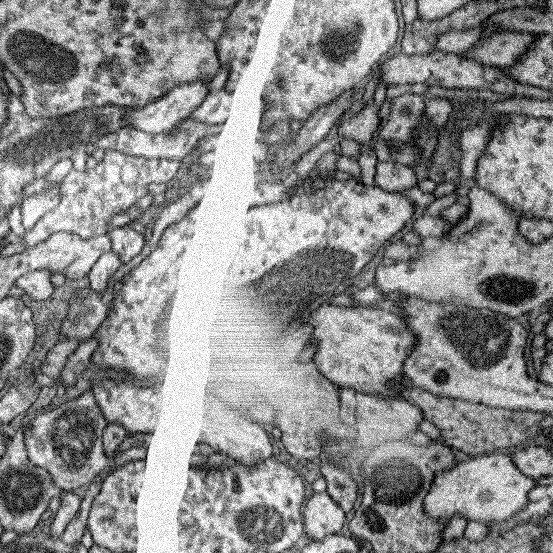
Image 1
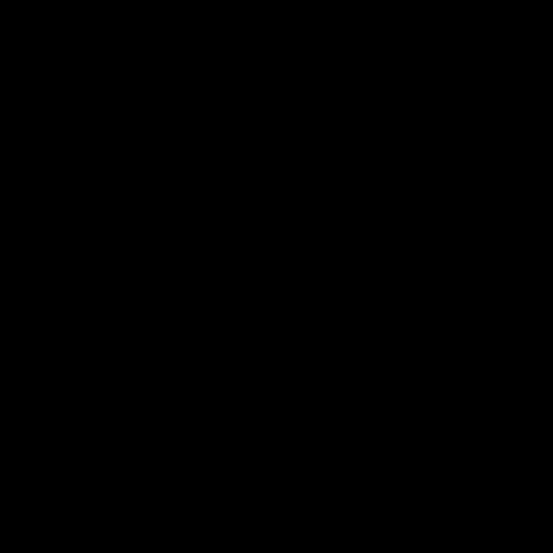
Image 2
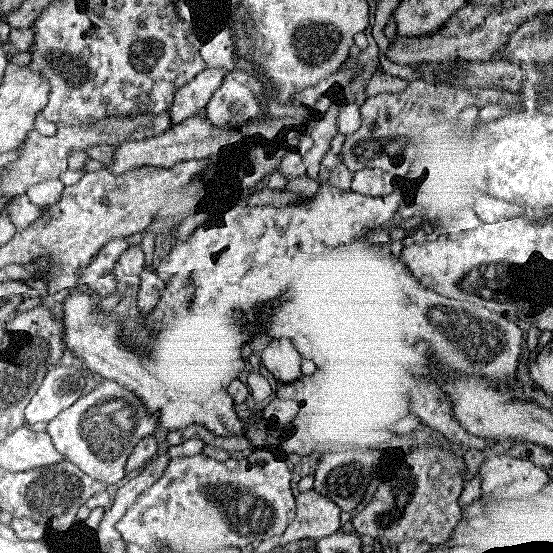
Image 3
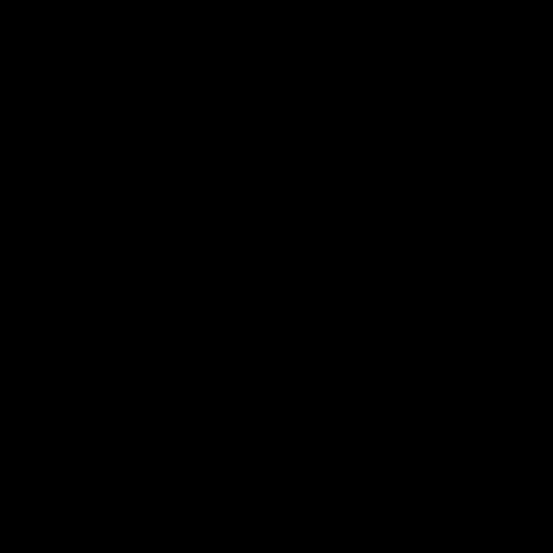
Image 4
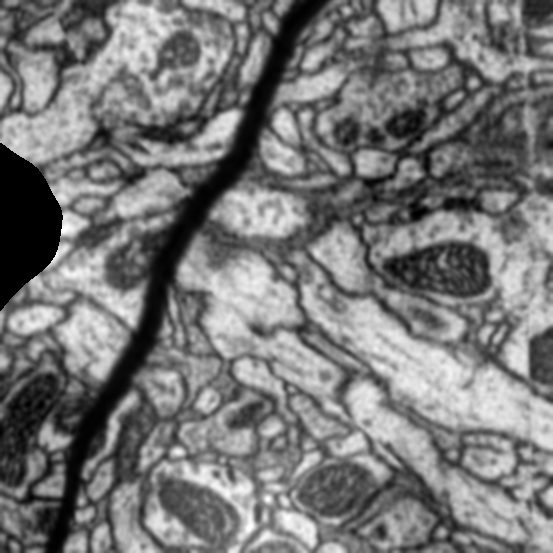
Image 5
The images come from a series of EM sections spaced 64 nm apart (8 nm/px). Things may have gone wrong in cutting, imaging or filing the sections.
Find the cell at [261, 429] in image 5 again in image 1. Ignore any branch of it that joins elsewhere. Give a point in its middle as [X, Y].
[262, 413]

